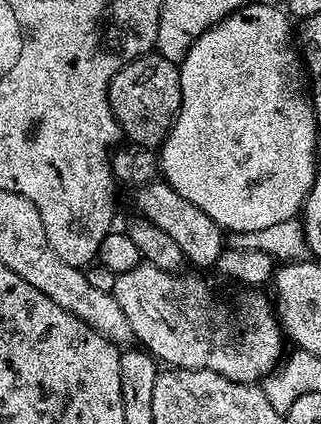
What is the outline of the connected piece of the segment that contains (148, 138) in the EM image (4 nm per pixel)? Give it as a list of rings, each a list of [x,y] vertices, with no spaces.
[[[158,52],[142,54],[134,58],[121,72],[113,76],[107,85],[109,108],[117,120],[120,131],[127,134],[136,146],[155,148],[166,138],[175,123],[181,104],[181,76],[176,63],[169,61]]]

